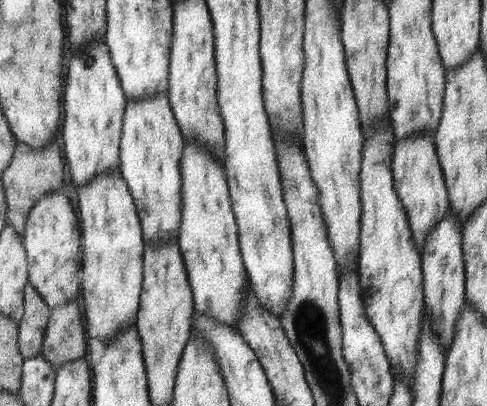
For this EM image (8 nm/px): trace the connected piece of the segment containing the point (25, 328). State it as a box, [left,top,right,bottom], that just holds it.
[19,284,52,360]

